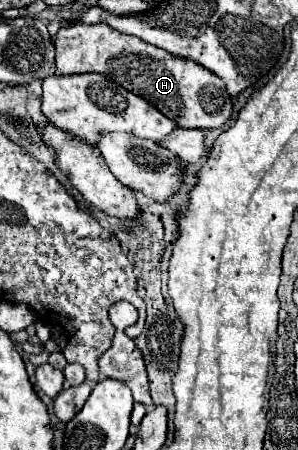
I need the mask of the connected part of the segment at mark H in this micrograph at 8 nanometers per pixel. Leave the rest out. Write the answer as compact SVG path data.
M66 25L56 35L56 75L78 75L78 73L102 73L146 99L166 117L174 119L178 127L186 129L216 129L230 121L232 99L228 97L224 83L208 73L204 67L190 59L176 57L154 45L144 43L138 37L122 35L112 27L98 25Z

